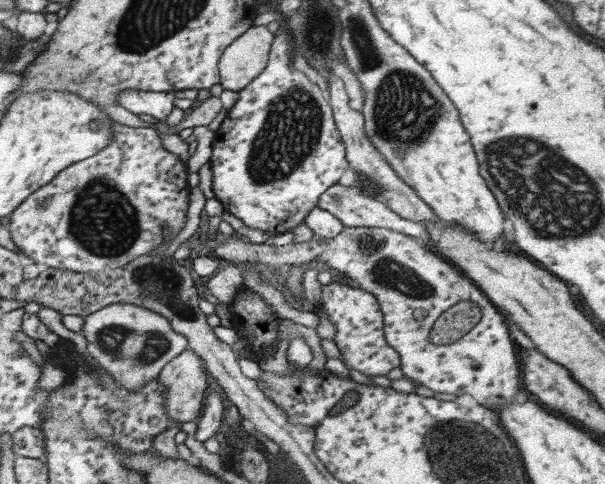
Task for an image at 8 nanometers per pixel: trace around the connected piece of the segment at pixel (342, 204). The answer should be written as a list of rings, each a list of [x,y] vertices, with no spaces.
[[[334,184],[332,187],[326,189],[318,198],[317,207],[321,208],[321,210],[326,210],[331,216],[340,220],[343,227],[384,228],[414,237],[416,240],[422,242],[426,248],[433,249],[430,244],[430,238],[428,238],[428,232],[424,231],[424,228],[420,224],[405,220],[390,211],[388,206],[382,204],[382,202],[377,202],[371,196],[364,196],[356,184],[353,186]]]

